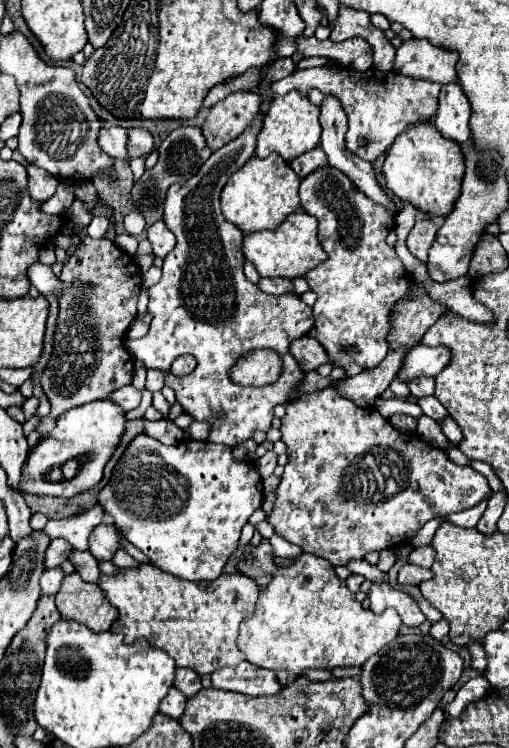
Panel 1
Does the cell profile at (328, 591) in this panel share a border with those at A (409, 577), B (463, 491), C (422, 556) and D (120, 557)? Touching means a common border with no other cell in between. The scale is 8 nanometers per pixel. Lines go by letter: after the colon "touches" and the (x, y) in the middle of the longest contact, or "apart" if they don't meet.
A: apart
B: touches (320, 557)
C: apart
D: apart

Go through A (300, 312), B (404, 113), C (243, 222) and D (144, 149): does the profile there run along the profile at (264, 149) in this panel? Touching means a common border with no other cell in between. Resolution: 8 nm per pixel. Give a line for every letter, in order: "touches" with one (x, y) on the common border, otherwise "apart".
A: touches (259, 131)
B: touches (291, 91)
C: touches (271, 153)
D: apart

